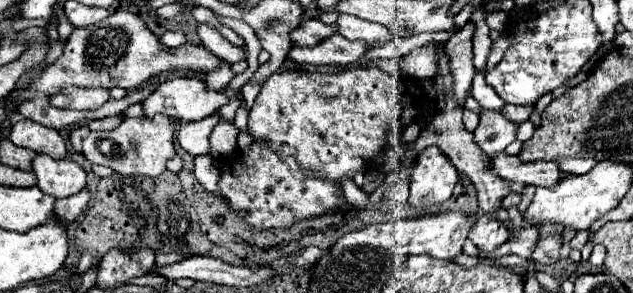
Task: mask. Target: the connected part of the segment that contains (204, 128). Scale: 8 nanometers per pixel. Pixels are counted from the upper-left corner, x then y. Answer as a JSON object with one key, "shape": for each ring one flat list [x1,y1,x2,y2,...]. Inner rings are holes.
{"shape":[[214,115,204,121,184,123,178,129,178,143,194,157,208,157,208,137,210,137,214,125,218,125,218,121,220,121,220,117]]}

